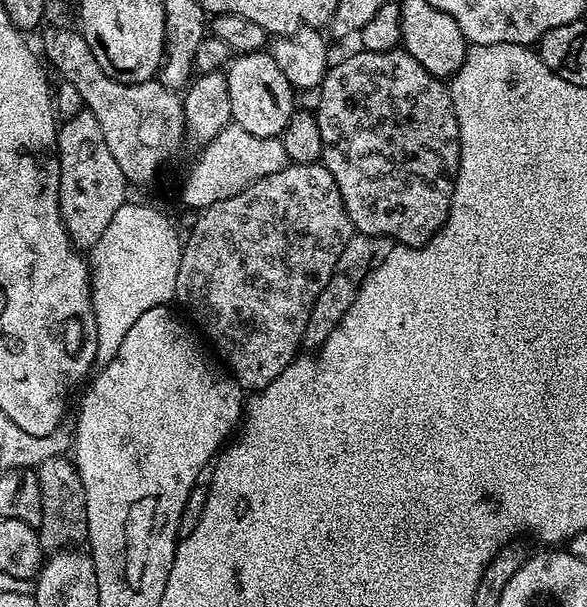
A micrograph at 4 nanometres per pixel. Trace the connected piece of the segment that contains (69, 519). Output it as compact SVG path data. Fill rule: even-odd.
M66 456L44 460L36 469L42 501L42 523L36 529L43 551L57 552L81 547L88 539L88 512L86 489L80 480L78 469Z

